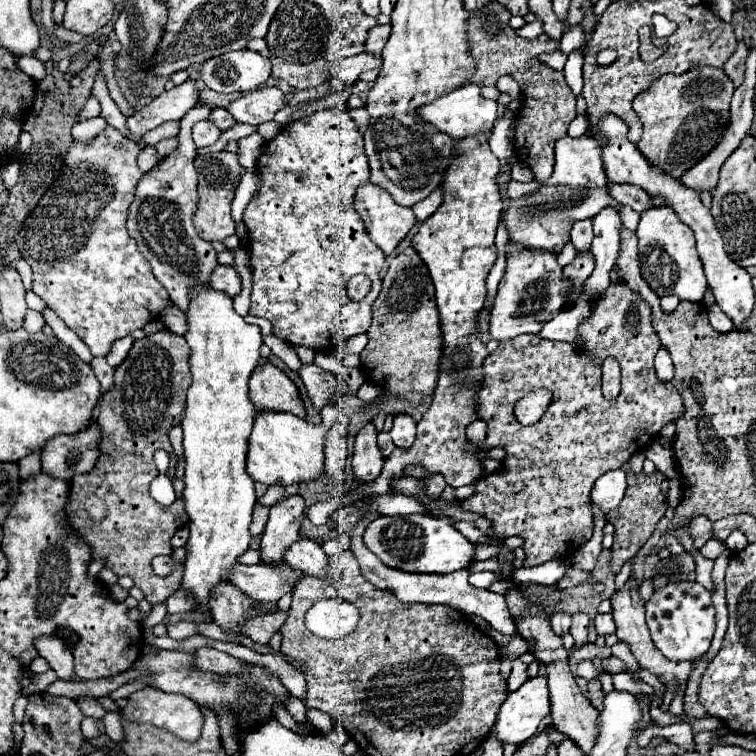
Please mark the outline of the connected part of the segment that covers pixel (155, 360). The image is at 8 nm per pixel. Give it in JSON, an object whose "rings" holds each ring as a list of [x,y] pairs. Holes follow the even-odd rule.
{"rings":[[[158,331],[154,335],[148,335],[144,339],[138,339],[134,347],[130,349],[124,363],[116,369],[116,383],[110,391],[104,393],[98,413],[98,425],[102,429],[102,441],[100,441],[100,459],[96,467],[90,473],[76,475],[70,485],[70,501],[66,505],[68,523],[74,527],[74,531],[84,537],[86,543],[92,545],[94,559],[104,559],[106,567],[110,567],[116,575],[128,575],[134,579],[134,583],[144,591],[144,597],[150,603],[166,601],[182,581],[182,563],[176,563],[172,573],[168,577],[158,577],[152,571],[152,557],[156,555],[172,555],[170,539],[180,527],[188,525],[184,501],[182,501],[182,489],[184,481],[176,479],[176,455],[168,441],[168,431],[182,421],[182,413],[186,409],[186,389],[190,387],[190,347],[186,345],[186,339],[180,335],[174,335],[172,331]],[[164,449],[170,455],[170,469],[166,471],[166,477],[172,481],[176,489],[176,501],[170,507],[164,507],[156,503],[150,495],[150,483],[154,477],[158,477],[158,469],[154,465],[154,451]]]}

